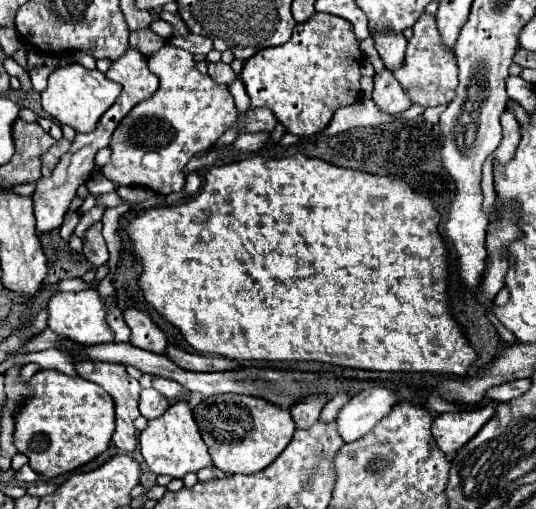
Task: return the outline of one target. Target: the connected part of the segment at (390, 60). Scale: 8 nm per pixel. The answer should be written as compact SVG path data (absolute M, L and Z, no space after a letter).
M378 35L376 39L376 49L380 53L380 59L390 71L396 71L404 63L404 53L406 53L408 41L404 35Z

